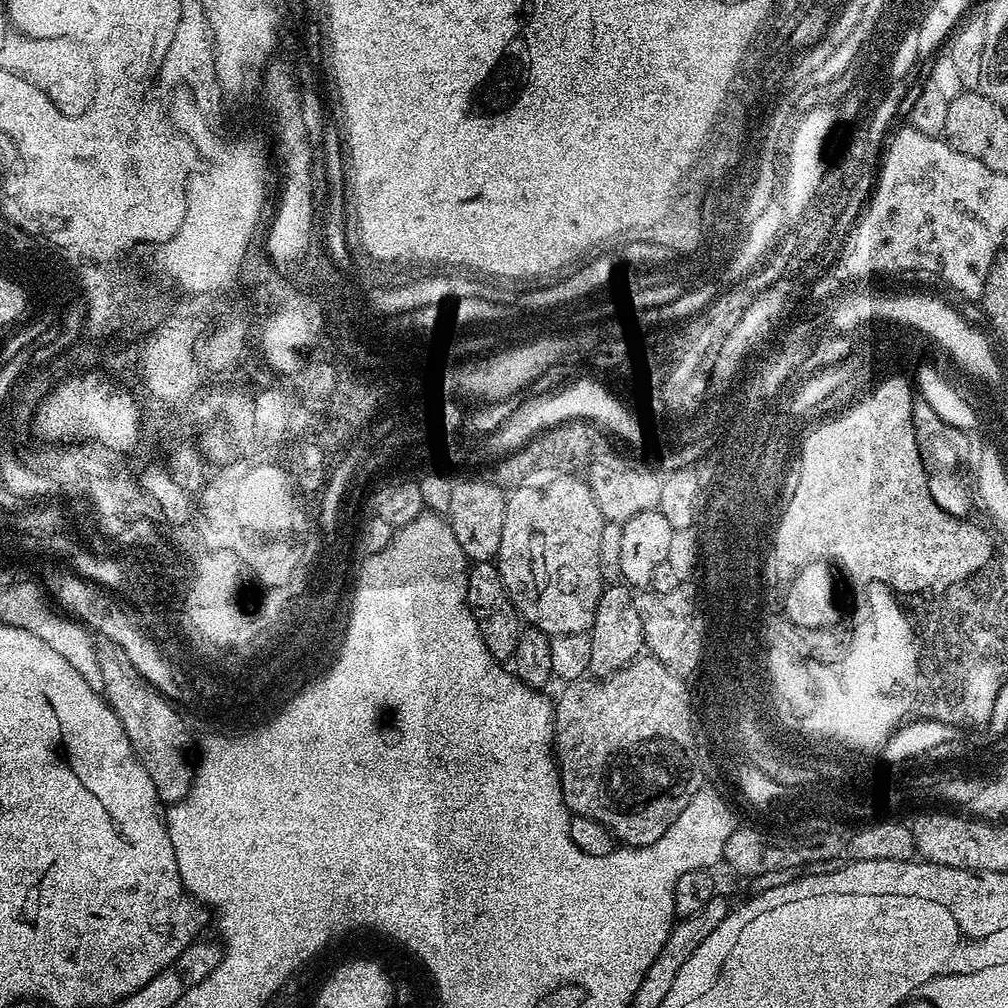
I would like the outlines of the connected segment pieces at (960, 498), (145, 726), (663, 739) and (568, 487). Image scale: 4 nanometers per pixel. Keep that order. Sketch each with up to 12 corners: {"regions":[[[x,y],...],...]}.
{"regions":[[[913,406],[921,473],[940,510],[972,516],[984,472],[980,438]],[[114,642],[96,644],[102,695],[154,790],[192,785],[188,732]],[[644,654],[554,700],[569,813],[696,766],[683,682]],[[589,481],[517,484],[494,559],[549,637],[588,632],[606,521]]]}

